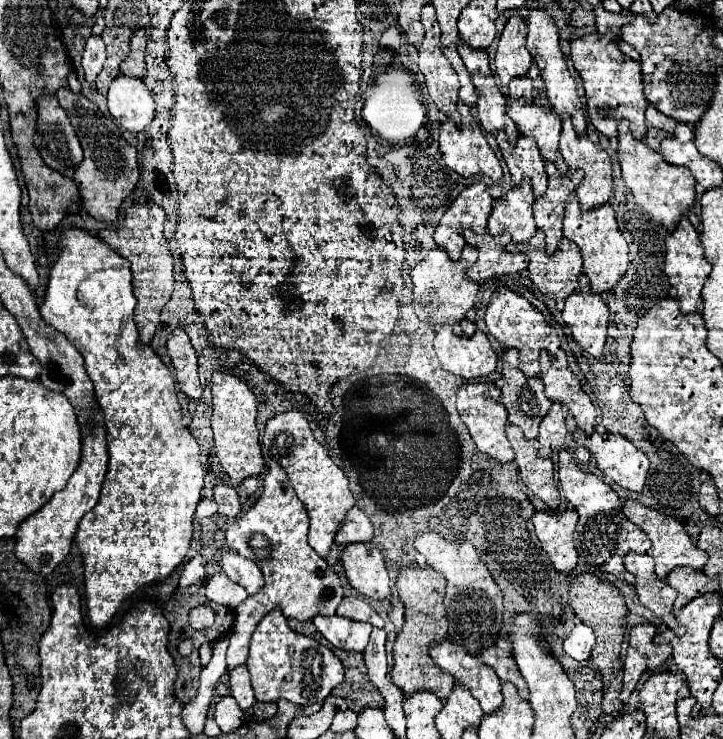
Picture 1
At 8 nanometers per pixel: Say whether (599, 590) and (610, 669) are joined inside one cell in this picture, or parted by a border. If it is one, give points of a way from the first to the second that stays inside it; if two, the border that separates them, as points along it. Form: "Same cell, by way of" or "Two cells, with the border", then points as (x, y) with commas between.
Same cell, by way of (608, 655)

